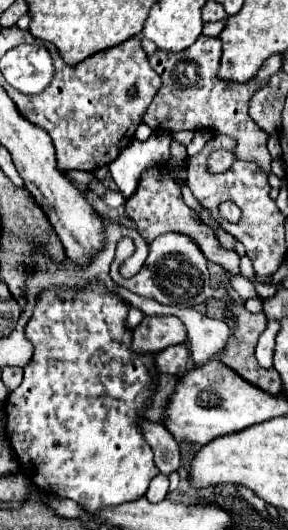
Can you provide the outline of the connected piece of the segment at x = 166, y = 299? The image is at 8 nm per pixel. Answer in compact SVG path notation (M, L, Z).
M175 232L155 238L149 244L149 258L145 266L141 268L141 272L129 280L123 280L121 284L139 296L153 298L161 304L179 306L179 308L199 306L213 296L213 290L209 286L205 256L201 254L201 250L191 238L187 238L185 234L175 234Z

